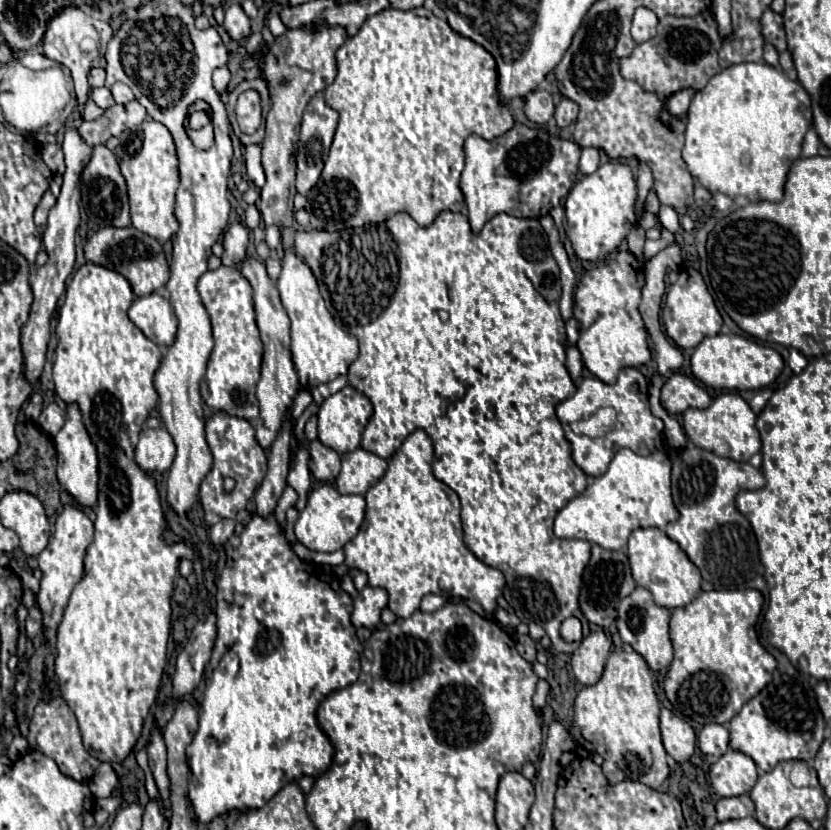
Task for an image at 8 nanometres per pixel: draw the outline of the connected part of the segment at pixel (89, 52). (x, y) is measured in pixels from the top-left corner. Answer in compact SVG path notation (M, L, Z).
M68 5L66 9L60 9L54 17L50 17L50 21L46 21L46 33L42 37L42 53L48 59L58 61L60 65L66 65L72 73L74 79L74 89L76 89L76 97L78 97L78 111L82 113L84 103L90 95L90 87L86 81L86 75L92 67L98 67L100 59L106 53L106 45L112 39L112 27L106 21L98 21L96 17L88 15L86 11L82 11L76 5Z

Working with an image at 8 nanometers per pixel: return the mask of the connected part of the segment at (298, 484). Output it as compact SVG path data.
M303 444L296 455L296 462L293 469L289 470L287 476L287 485L292 487L298 494L298 501L295 503L295 508L298 511L304 509L307 503L307 494L311 484L311 474L308 468L309 452L308 444Z

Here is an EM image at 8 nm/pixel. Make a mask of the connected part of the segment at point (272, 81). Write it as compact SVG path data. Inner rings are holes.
M322 27L316 33L306 29L288 29L276 37L268 47L262 75L270 89L270 111L266 117L266 137L262 147L262 167L266 171L266 185L260 191L260 213L266 225L290 227L294 219L294 173L296 173L296 149L302 113L314 93L324 91L336 77L336 49L346 41L342 27Z

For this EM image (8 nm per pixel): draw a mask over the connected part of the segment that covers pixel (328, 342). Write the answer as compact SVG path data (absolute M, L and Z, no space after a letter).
M292 251L286 253L282 259L278 291L282 297L284 309L288 311L288 317L292 321L290 351L292 351L292 361L294 361L302 387L312 389L312 387L318 387L320 383L336 379L338 375L344 375L348 371L348 367L358 359L358 341L350 333L336 327L336 323L320 295L318 281L314 277L312 269L306 265L306 261L296 257Z

